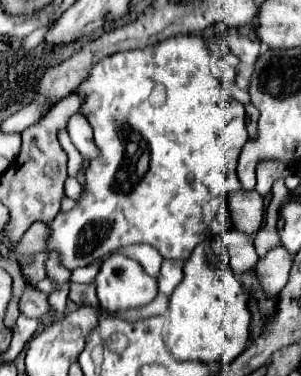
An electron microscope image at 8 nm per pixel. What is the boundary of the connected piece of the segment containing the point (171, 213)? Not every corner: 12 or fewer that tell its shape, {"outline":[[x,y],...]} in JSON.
{"outline":[[203,37],[93,65],[101,157],[25,283],[149,243],[185,261],[243,189]]}

